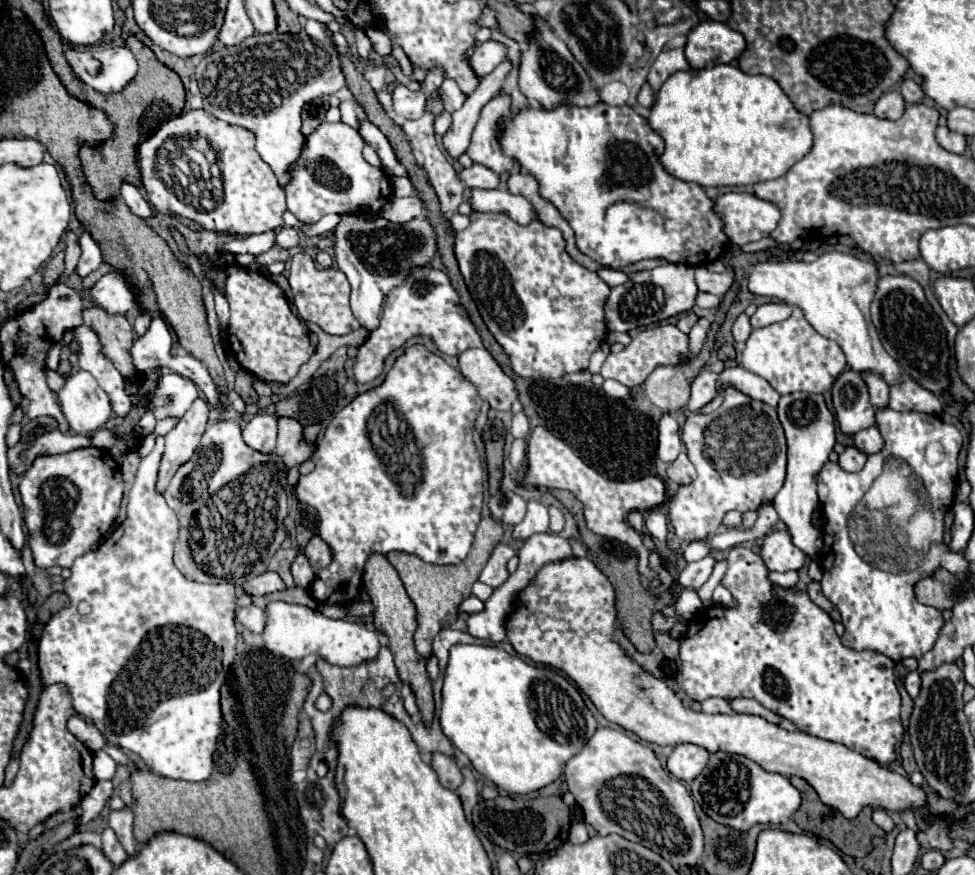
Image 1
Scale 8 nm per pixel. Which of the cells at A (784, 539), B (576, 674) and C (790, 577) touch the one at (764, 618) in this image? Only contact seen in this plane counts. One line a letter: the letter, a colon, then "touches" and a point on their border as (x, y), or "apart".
A: touches (764, 562)
B: touches (843, 746)
C: touches (778, 584)

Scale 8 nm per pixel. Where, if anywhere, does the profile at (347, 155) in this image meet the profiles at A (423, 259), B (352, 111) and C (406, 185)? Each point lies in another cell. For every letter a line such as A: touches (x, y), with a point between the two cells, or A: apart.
A: touches (350, 213)
B: touches (350, 126)
C: touches (391, 186)

